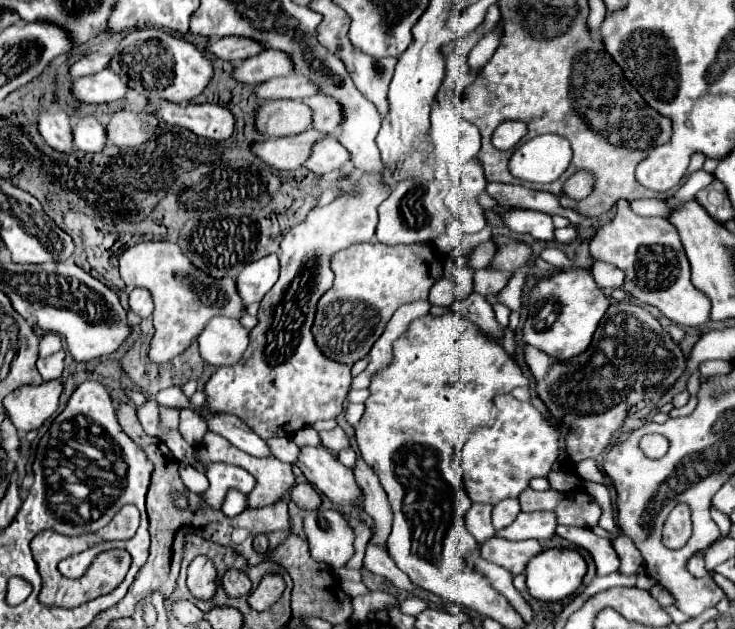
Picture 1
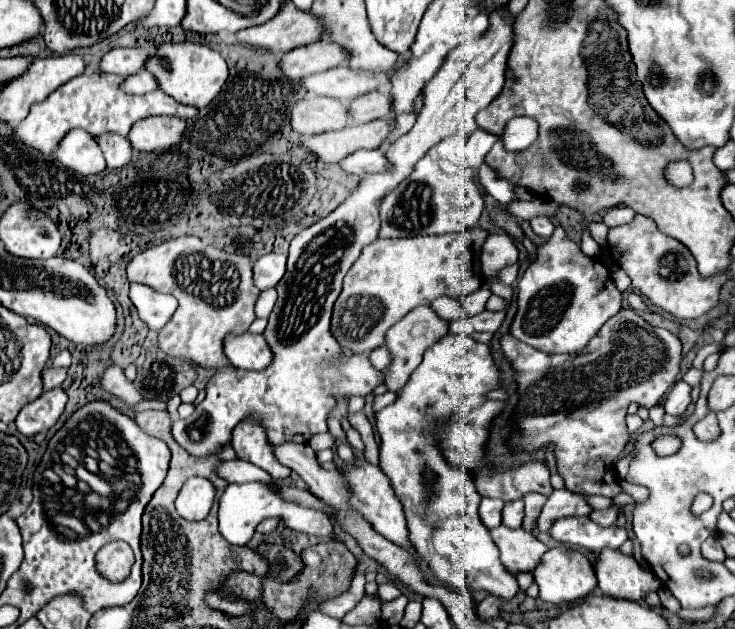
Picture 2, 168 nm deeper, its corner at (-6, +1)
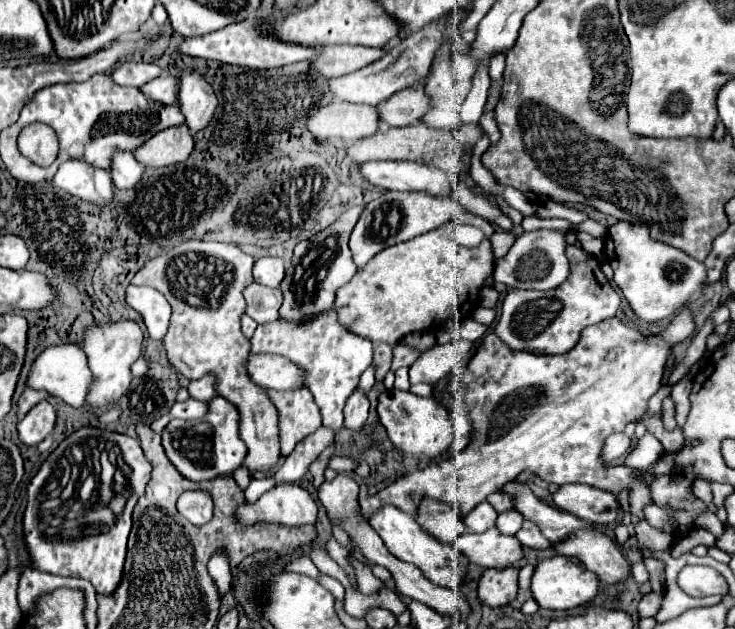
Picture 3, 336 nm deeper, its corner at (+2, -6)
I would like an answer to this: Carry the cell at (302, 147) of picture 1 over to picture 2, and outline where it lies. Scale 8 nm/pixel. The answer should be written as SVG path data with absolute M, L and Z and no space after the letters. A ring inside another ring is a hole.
M387 120L351 124L335 132L309 136L301 142L301 146L323 162L337 162L359 148L379 148L387 140L393 126L395 122L387 122Z

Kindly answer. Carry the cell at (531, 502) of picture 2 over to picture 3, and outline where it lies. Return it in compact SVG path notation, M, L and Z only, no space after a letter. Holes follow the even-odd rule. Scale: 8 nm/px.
M523 521L523 527L517 531L515 537L519 539L519 543L523 547L531 547L531 549L537 549L537 551L547 549L547 539L541 535L541 531L531 521Z

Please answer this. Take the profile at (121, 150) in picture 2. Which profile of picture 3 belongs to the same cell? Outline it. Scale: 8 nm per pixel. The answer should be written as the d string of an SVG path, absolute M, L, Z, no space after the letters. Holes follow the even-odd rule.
M121 151L113 157L111 175L117 189L135 189L141 183L143 173L145 173L145 167L139 161L135 161L133 153Z

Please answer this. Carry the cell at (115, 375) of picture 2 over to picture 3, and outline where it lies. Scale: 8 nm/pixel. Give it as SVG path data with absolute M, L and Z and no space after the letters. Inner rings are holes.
M63 341L57 345L47 345L31 363L31 371L27 375L25 385L31 389L43 389L53 397L59 397L61 401L69 403L71 407L83 407L85 405L85 395L87 395L87 387L91 385L93 377L87 365L87 355L81 351L81 347L77 347L71 341Z

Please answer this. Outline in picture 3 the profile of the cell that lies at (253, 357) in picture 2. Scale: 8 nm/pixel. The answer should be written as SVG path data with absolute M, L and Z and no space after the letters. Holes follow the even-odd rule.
M251 355L247 371L257 385L273 391L293 391L305 385L303 369L279 355Z

